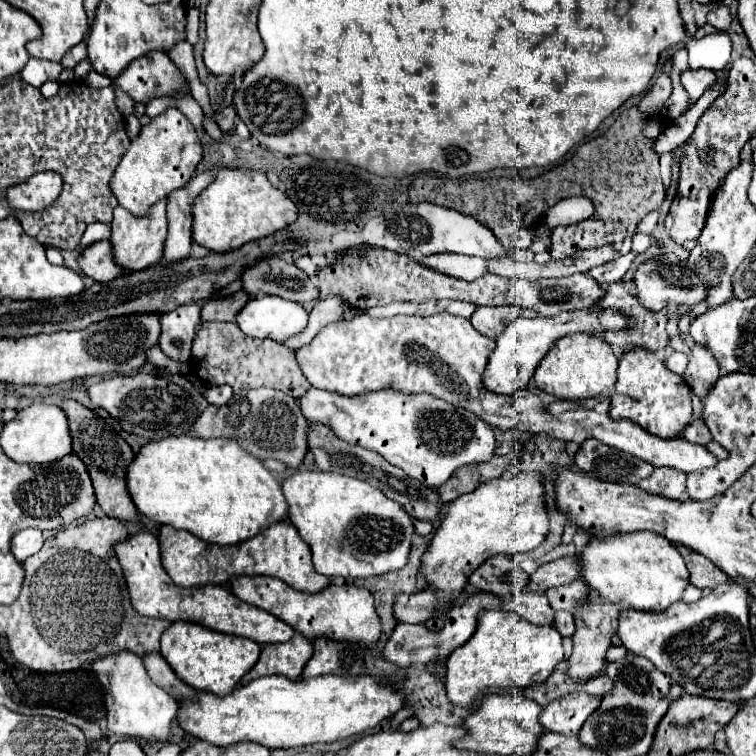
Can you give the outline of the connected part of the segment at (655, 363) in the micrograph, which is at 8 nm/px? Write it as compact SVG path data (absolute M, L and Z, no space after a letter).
M633 347L621 355L609 417L613 417L615 421L629 419L641 425L651 435L675 439L691 423L691 415L693 415L691 389L689 385L685 385L685 379L681 375L671 373L655 353L645 349Z

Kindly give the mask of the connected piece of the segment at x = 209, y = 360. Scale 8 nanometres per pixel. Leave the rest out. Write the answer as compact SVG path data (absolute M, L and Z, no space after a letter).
M203 323L203 327L197 331L191 351L193 351L191 367L203 383L211 385L229 383L233 391L271 387L291 395L293 399L301 397L311 387L297 365L295 351L271 339L247 337L235 323Z

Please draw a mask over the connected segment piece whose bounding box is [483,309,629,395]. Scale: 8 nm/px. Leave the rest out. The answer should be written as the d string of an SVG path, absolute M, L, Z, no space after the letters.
M613 309L605 311L565 311L555 317L533 317L533 319L517 319L497 337L497 347L489 357L487 369L483 373L483 383L491 393L497 395L513 395L519 389L525 389L539 365L539 361L545 357L545 353L551 349L551 345L565 335L571 333L601 333L605 329L623 329L629 327L629 319Z

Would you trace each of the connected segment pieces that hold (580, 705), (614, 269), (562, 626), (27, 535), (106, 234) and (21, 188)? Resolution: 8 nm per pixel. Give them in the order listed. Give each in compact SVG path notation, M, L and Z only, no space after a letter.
M585 691L569 693L543 707L541 725L545 731L561 735L577 735L585 719L599 707L601 699Z
M631 251L631 253L619 257L619 259L615 259L615 261L611 261L611 263L607 263L607 265L599 265L599 267L591 269L589 275L591 275L597 283L601 283L603 287L609 287L611 283L621 281L621 279L625 277L625 273L627 273L629 267L633 265L635 257L637 257L637 253Z
M557 611L555 615L555 629L563 635L563 637L571 637L575 631L575 621L573 615L569 611Z
M23 529L11 539L11 551L19 563L35 555L41 547L43 547L43 537L41 537L41 531L37 529Z
M93 223L93 225L89 225L89 227L85 229L85 233L83 233L83 237L81 237L81 245L79 245L79 249L85 249L85 247L93 245L95 241L109 239L109 237L111 237L111 229L109 229L109 225L105 225L105 223Z
M51 171L37 173L29 181L9 189L9 203L13 209L43 211L59 197L61 187L63 187L61 175Z

